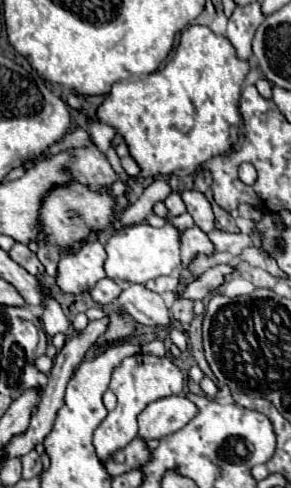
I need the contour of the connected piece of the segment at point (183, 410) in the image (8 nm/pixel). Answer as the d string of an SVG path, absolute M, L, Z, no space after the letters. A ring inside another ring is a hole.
M165 397L149 403L137 417L139 423L139 439L153 441L163 439L179 429L183 429L193 415L197 413L197 407L189 403L185 397Z

